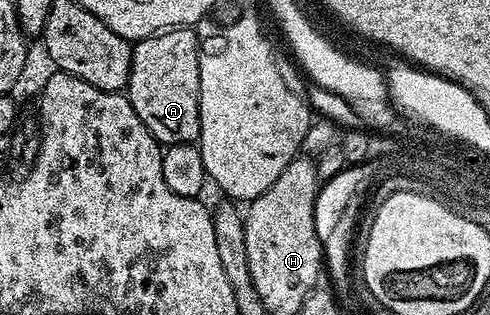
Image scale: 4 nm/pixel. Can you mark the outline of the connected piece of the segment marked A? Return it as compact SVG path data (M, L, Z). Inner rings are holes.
M176 27L173 31L163 31L159 35L150 35L148 39L138 40L131 48L131 72L129 73L129 81L125 88L127 100L133 105L133 109L137 113L137 117L141 117L141 121L149 129L149 133L153 133L153 137L158 139L160 144L170 145L172 143L195 143L199 138L199 130L201 129L201 117L199 116L199 40L198 34L190 27Z

